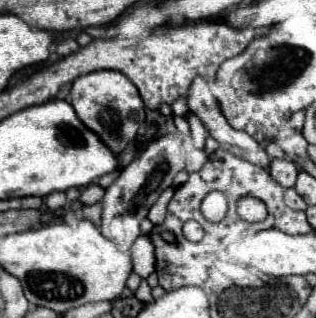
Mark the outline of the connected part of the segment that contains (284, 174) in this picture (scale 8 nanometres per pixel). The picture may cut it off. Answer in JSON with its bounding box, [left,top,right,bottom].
[269,159,299,189]

